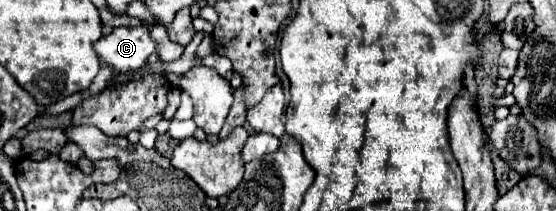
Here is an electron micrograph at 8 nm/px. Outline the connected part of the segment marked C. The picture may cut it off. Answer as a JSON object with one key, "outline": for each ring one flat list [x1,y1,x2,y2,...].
{"outline":[[146,24,118,26,108,36,102,36,94,50,104,64,110,64,118,74,126,74,146,64,148,56,156,50,156,42]]}

